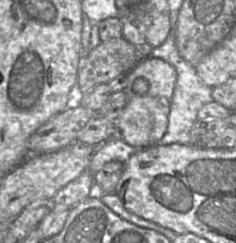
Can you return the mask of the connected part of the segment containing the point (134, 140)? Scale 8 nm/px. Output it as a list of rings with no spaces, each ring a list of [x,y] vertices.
[[[148,57],[136,65],[127,75],[126,105],[115,121],[117,136],[128,145],[145,149],[157,145],[168,127],[171,100],[177,80],[173,66],[159,59]]]

